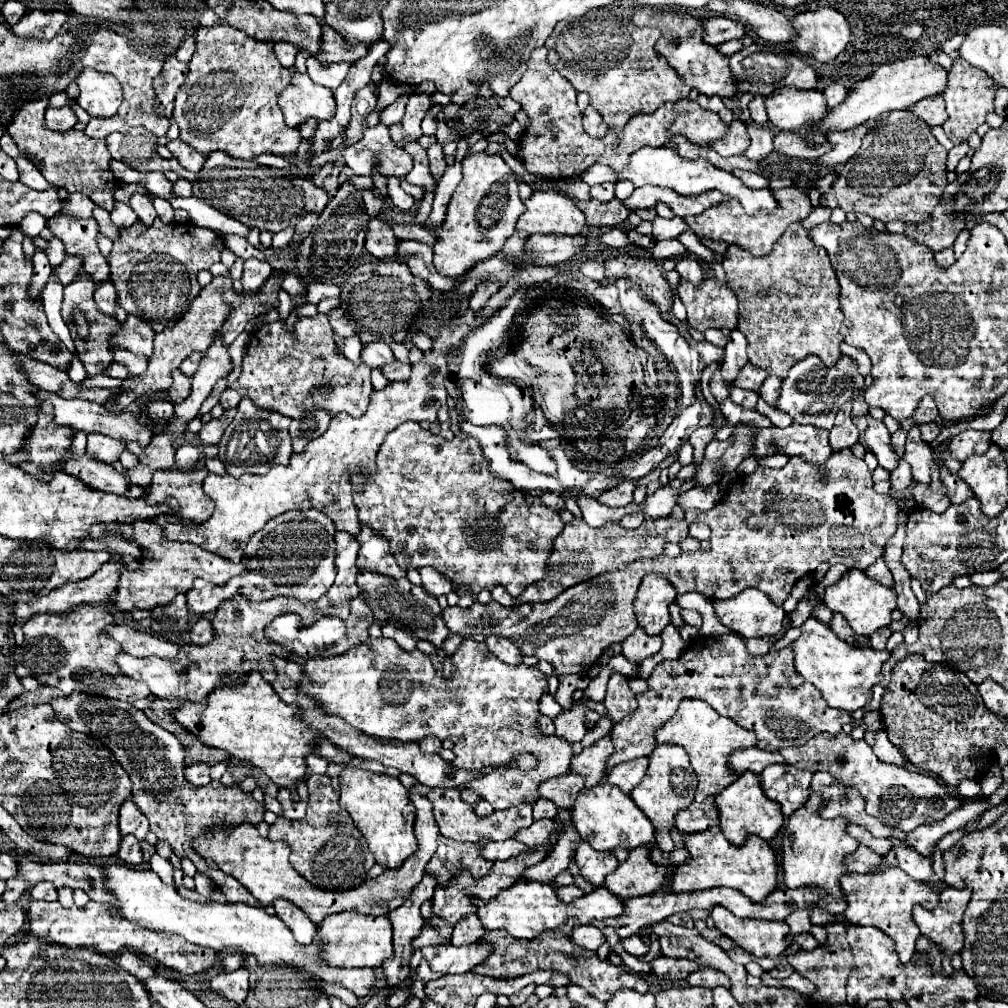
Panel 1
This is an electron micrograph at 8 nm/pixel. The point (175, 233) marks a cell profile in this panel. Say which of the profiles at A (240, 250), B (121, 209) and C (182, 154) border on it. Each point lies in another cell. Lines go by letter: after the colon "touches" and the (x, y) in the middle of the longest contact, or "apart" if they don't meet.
A: touches (223, 240)
B: touches (130, 226)
C: apart

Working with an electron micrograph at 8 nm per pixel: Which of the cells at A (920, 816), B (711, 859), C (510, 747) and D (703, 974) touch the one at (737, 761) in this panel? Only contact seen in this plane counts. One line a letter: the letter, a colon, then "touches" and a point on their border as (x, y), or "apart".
A: touches (783, 756)
B: apart
C: apart
D: apart

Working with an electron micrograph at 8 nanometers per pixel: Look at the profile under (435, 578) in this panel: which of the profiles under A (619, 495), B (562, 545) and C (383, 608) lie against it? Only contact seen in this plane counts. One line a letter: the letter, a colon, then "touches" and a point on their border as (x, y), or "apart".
A: apart
B: apart
C: touches (427, 591)

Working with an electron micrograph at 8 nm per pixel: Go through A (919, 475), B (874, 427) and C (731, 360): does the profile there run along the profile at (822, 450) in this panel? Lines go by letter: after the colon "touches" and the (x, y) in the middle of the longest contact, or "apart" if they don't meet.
A: apart
B: apart
C: apart

